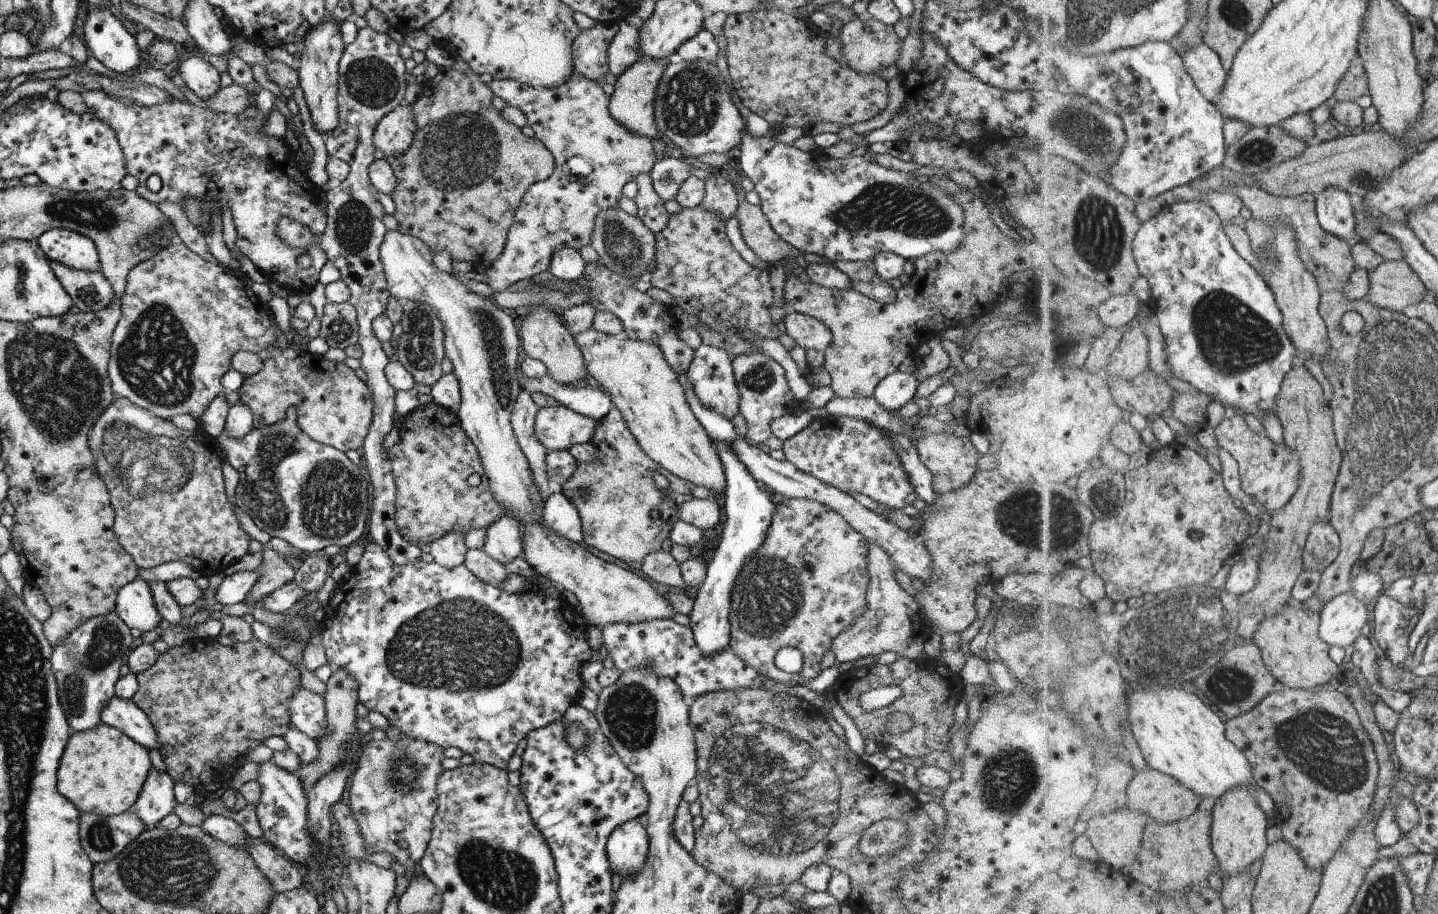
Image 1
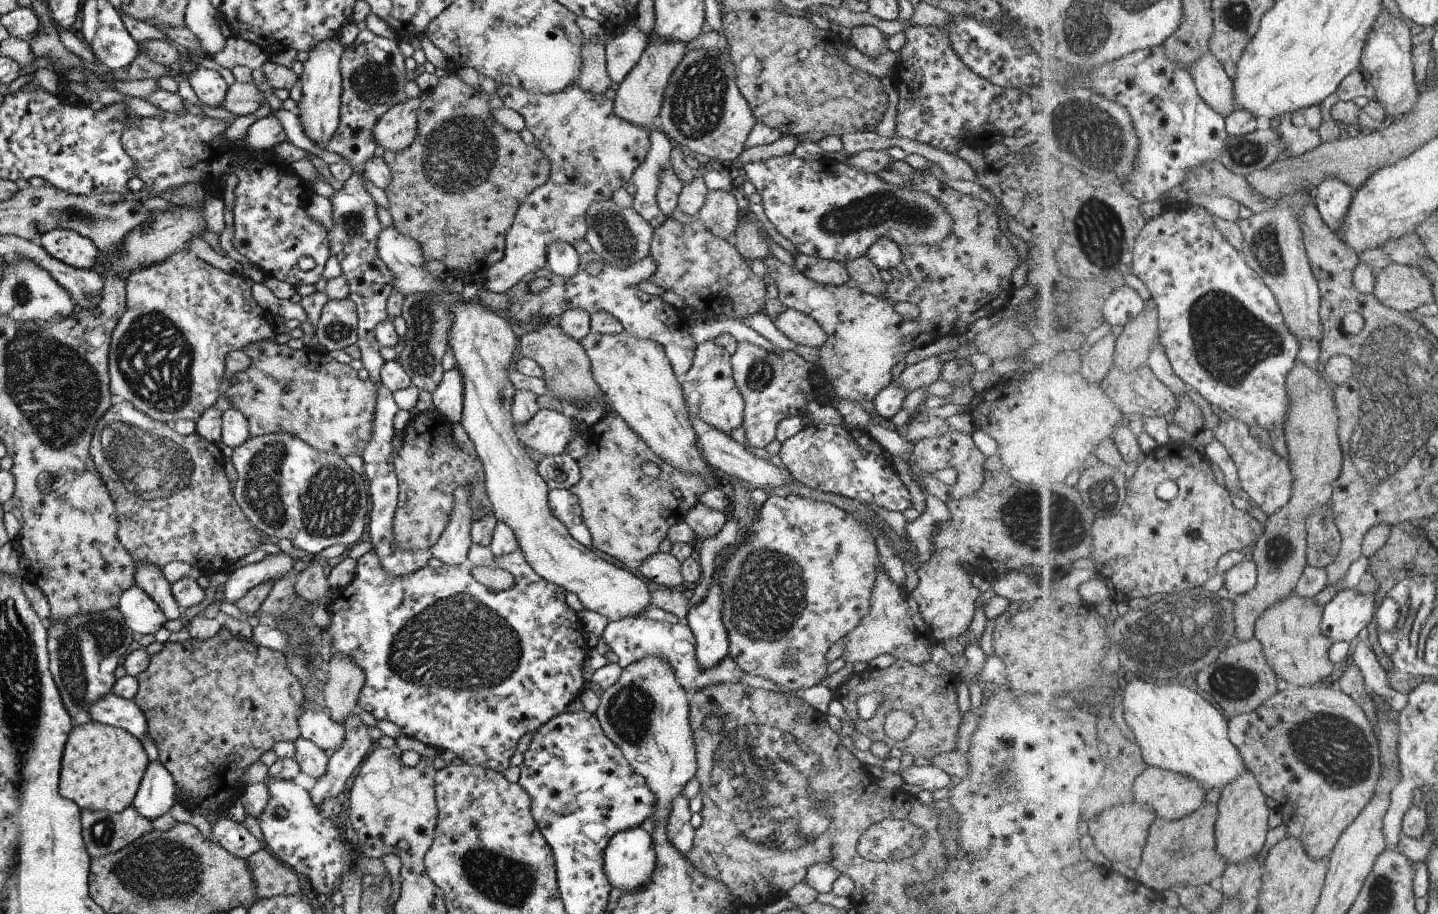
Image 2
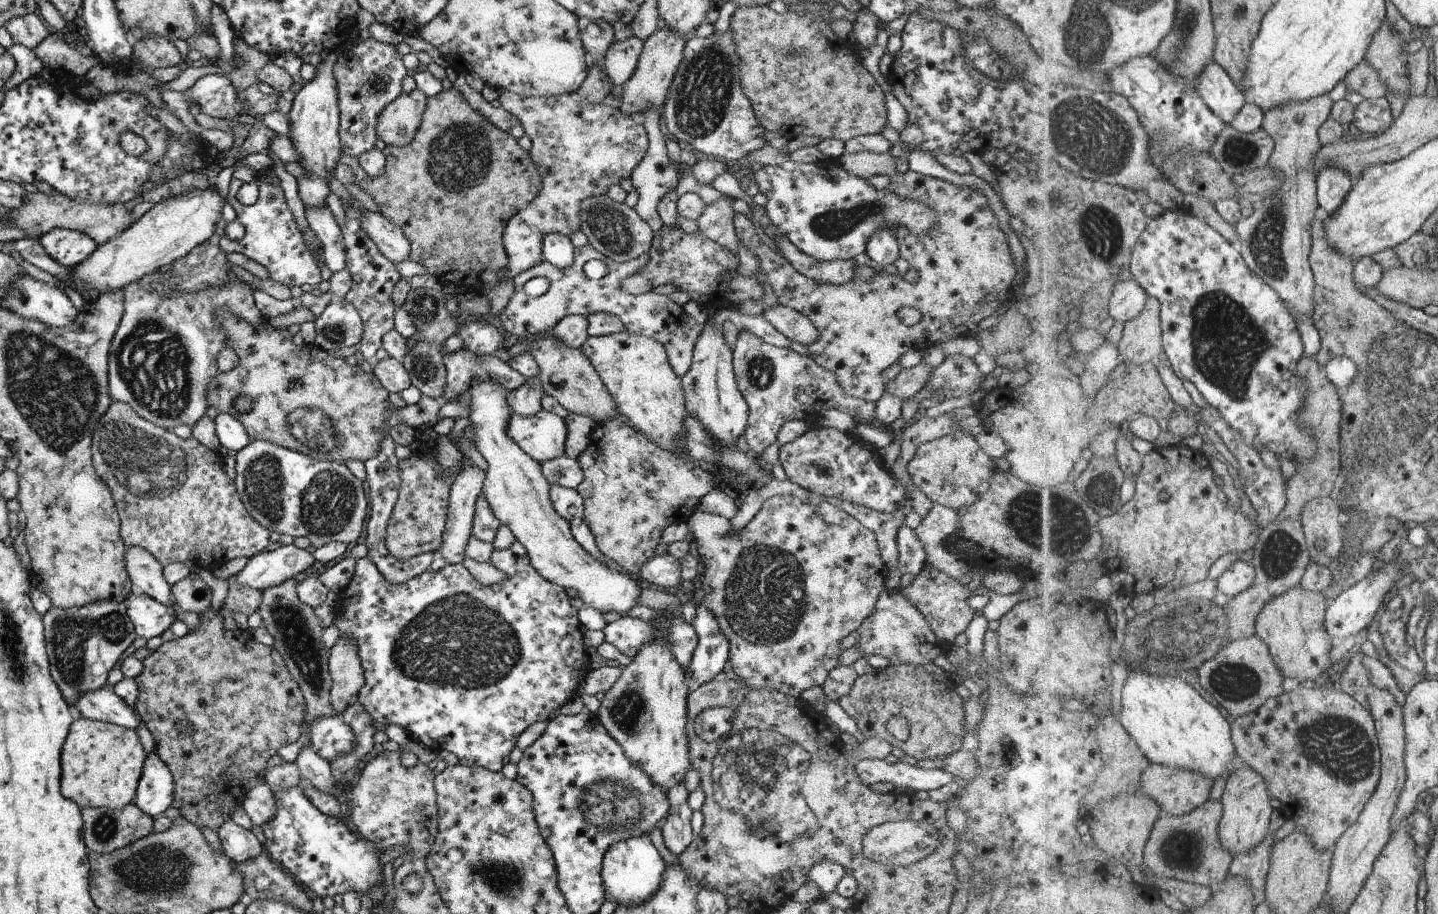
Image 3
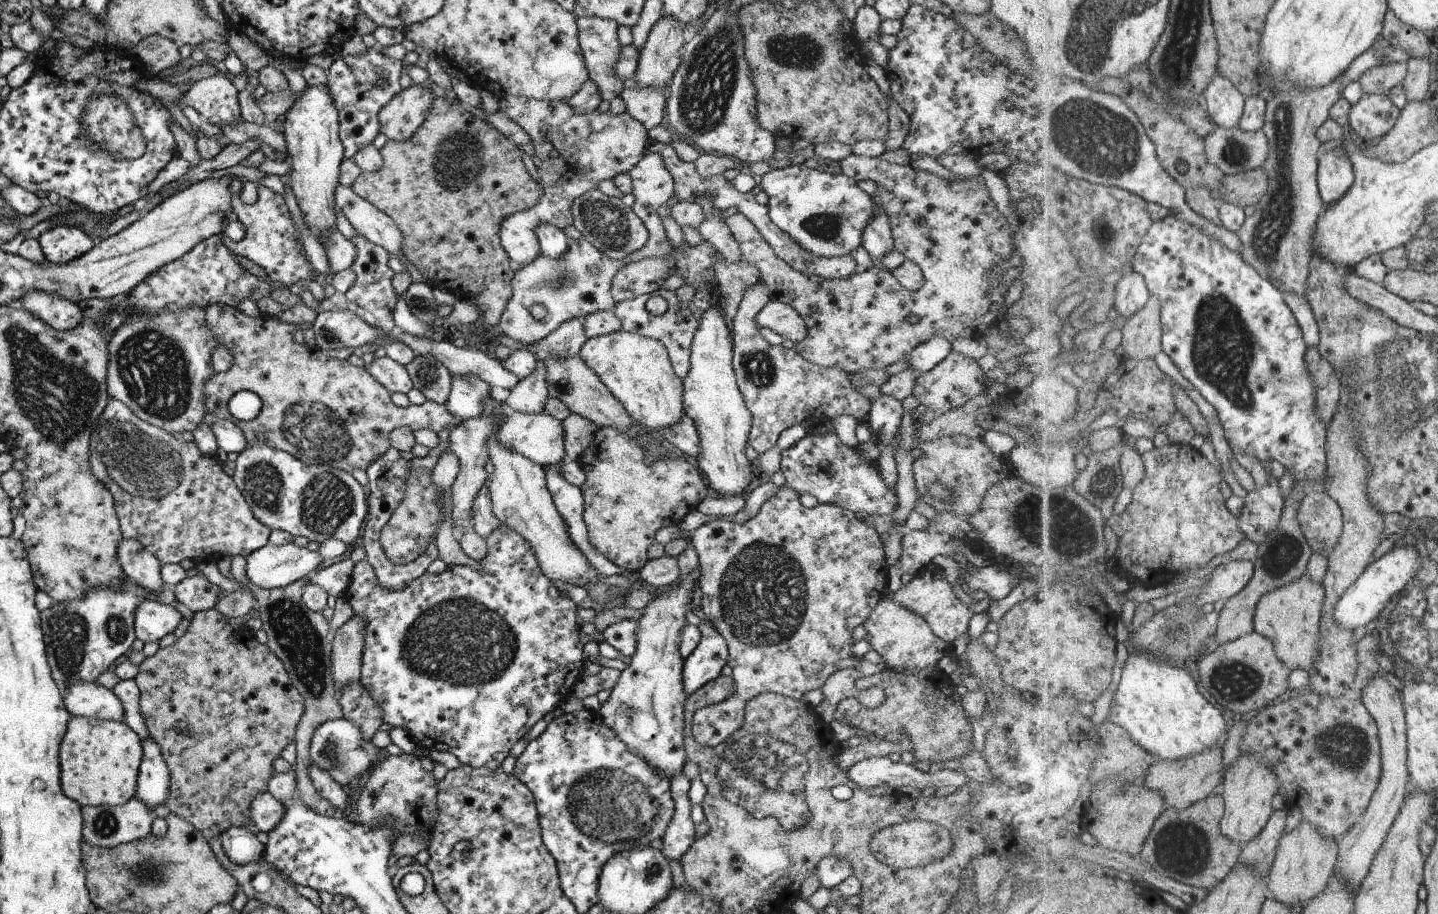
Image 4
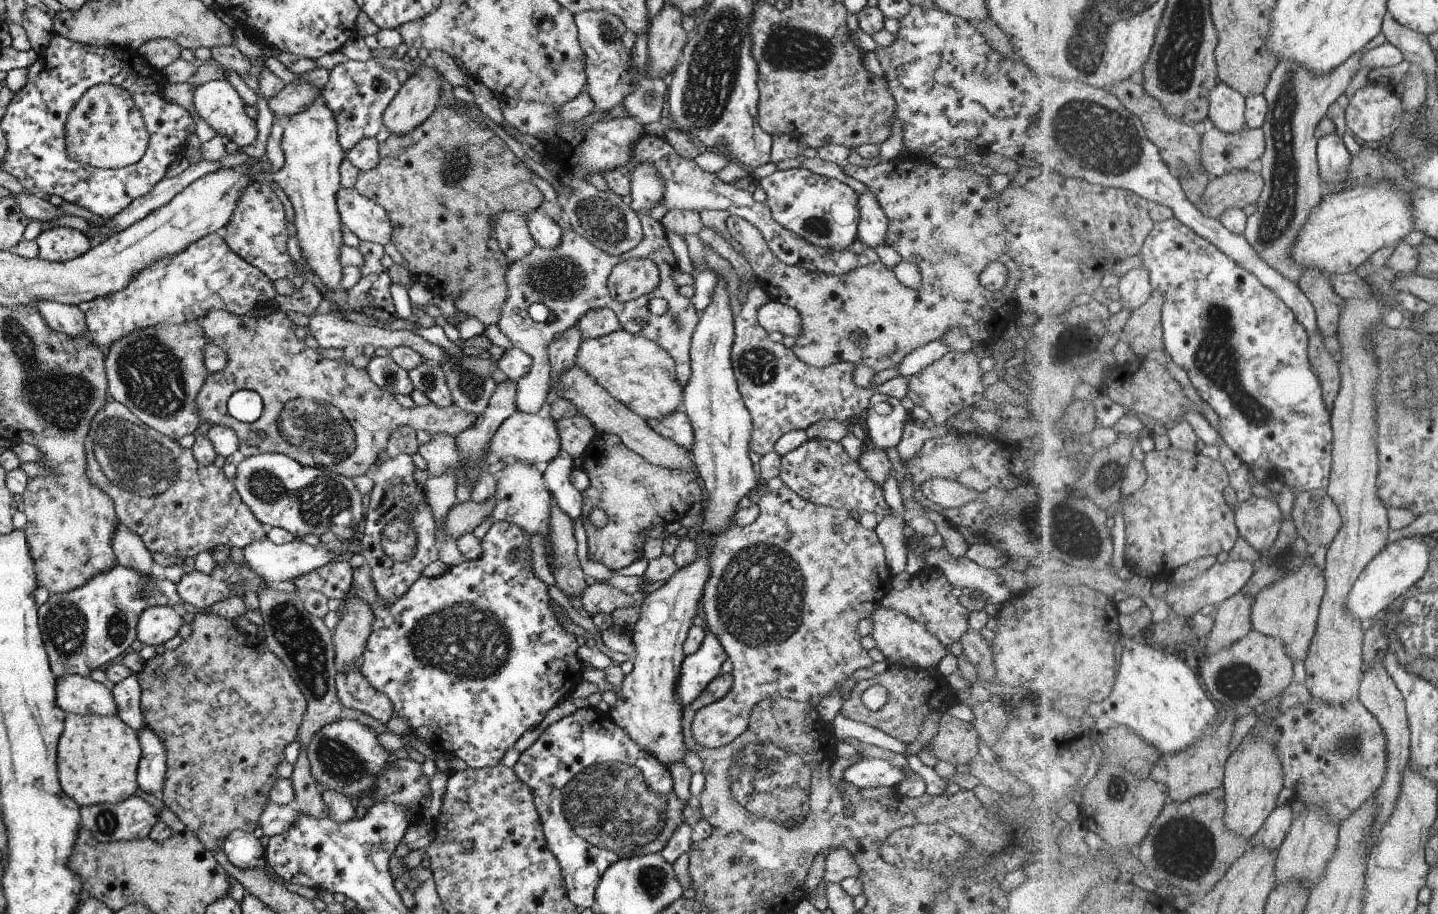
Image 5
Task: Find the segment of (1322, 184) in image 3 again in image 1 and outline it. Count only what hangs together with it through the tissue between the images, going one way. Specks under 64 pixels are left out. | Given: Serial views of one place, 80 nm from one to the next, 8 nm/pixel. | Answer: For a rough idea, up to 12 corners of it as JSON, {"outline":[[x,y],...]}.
{"outline":[[1337,187],[1316,198],[1324,230],[1359,242],[1355,200]]}

